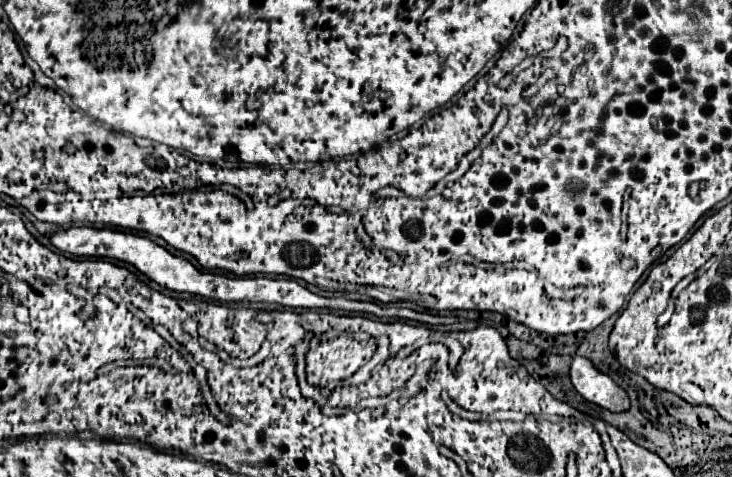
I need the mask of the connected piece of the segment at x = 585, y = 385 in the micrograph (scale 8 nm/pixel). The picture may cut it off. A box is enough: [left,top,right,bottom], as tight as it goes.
[570,356,630,412]

